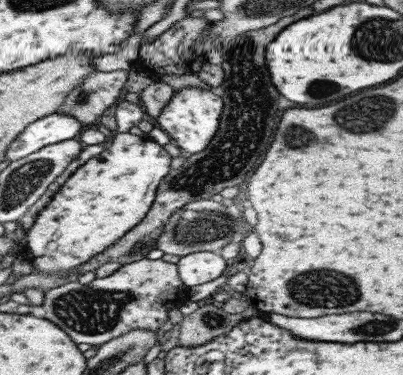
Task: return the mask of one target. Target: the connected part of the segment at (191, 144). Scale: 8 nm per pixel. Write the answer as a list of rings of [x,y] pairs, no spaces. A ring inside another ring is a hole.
[[[186,86],[173,92],[170,100],[162,106],[162,112],[156,117],[156,123],[186,156],[206,149],[208,142],[218,129],[223,98],[214,89]]]

